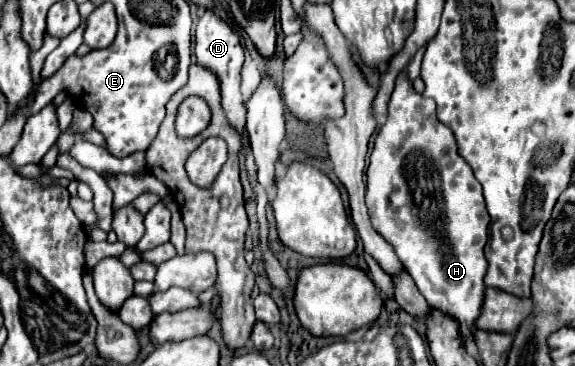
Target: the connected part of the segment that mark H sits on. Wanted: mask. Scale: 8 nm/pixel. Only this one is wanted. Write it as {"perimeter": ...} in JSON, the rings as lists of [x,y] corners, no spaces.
{"perimeter":[[[402,72],[396,80],[396,88],[388,102],[388,120],[376,136],[366,178],[366,206],[372,226],[380,236],[384,236],[384,240],[388,240],[388,244],[392,244],[396,256],[416,282],[430,308],[440,308],[440,312],[448,312],[448,316],[458,320],[464,344],[468,344],[474,338],[476,316],[480,316],[484,304],[484,272],[488,272],[488,260],[484,258],[490,224],[488,210],[484,208],[484,196],[478,180],[456,152],[452,130],[438,120],[434,100],[414,92],[406,72]]]}

